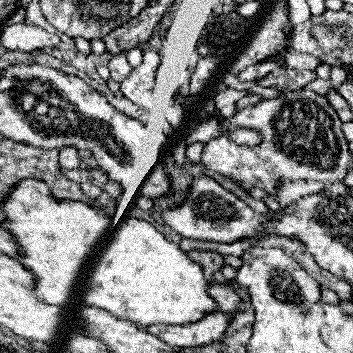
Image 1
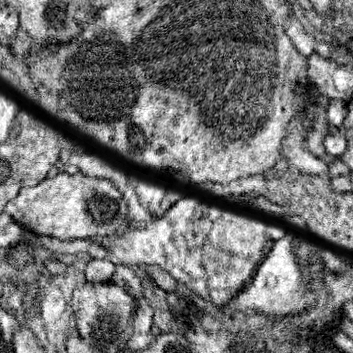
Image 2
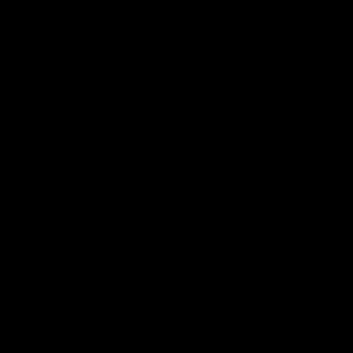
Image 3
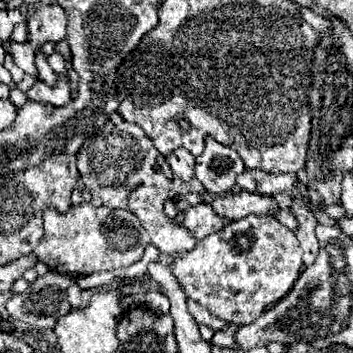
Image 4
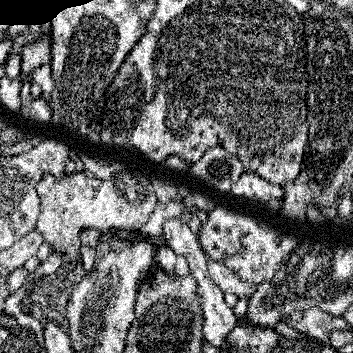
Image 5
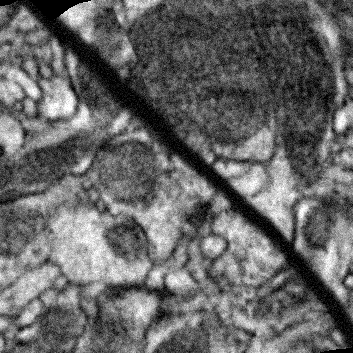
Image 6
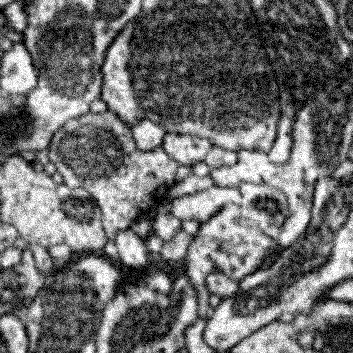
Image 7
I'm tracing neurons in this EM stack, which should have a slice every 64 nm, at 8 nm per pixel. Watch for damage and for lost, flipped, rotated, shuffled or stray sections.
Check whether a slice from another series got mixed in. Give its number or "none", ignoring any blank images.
1

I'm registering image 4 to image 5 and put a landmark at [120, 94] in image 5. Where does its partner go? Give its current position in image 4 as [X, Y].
[142, 74]

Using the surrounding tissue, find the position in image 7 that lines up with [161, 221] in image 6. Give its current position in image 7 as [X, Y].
[117, 199]

